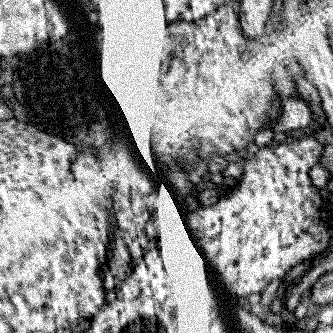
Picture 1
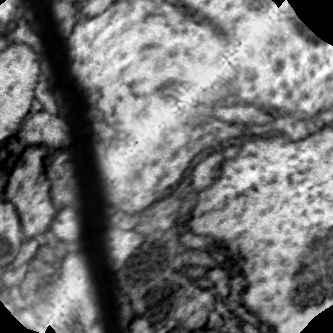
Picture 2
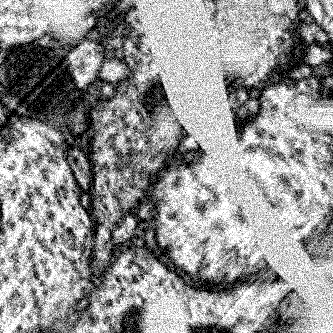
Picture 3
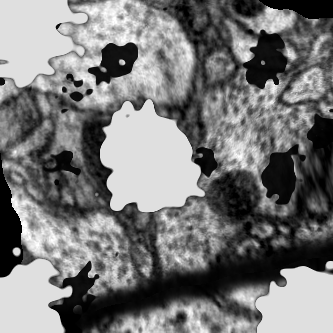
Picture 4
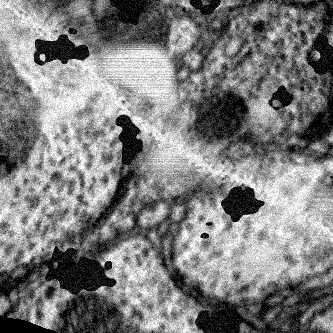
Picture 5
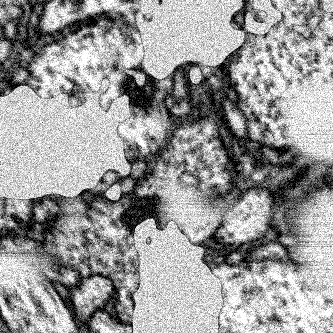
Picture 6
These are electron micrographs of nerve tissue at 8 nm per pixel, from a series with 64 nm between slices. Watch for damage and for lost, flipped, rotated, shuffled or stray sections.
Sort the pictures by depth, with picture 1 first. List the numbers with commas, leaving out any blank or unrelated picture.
1, 5, 3, 4, 2, 6

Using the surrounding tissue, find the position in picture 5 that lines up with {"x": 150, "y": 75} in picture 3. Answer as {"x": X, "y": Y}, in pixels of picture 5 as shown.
{"x": 221, "y": 80}

